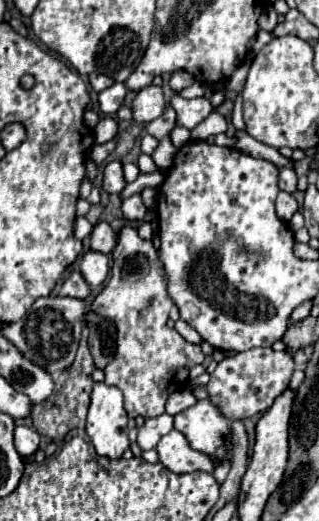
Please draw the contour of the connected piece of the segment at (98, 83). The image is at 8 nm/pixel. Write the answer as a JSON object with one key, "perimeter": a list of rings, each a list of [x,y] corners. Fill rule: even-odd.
{"perimeter":[[[91,73],[91,75],[89,75],[89,81],[91,81],[91,87],[93,87],[97,93],[99,93],[99,91],[103,91],[103,89],[107,89],[109,85],[113,85],[113,83],[115,83],[111,77],[101,75],[101,73]]]}

